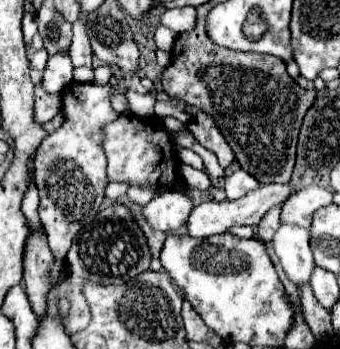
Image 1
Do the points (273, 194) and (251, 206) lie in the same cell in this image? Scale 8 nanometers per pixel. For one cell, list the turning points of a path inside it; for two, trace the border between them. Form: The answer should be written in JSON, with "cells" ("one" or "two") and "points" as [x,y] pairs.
{"cells":"one","points":[[264,200]]}

